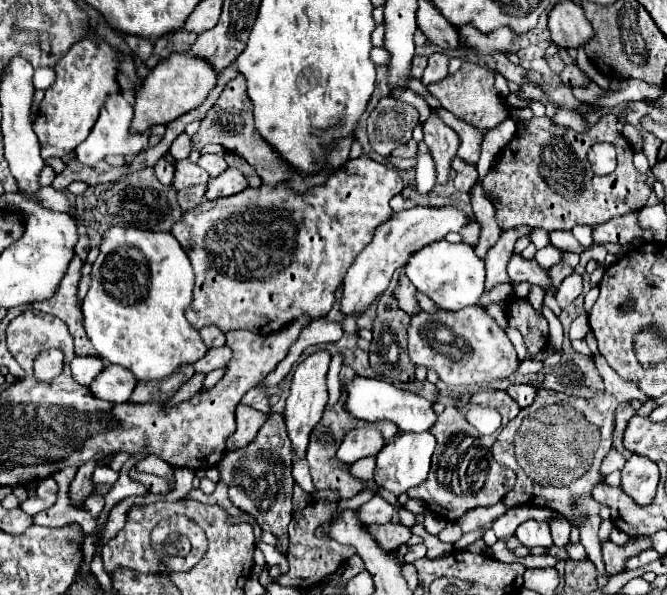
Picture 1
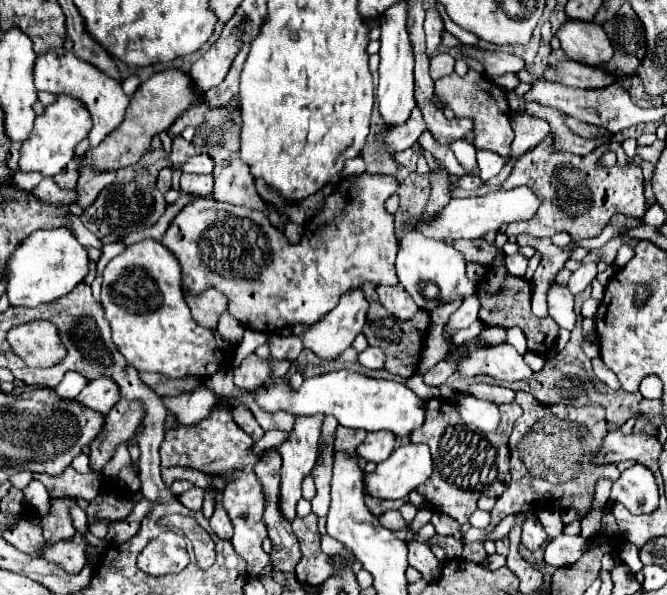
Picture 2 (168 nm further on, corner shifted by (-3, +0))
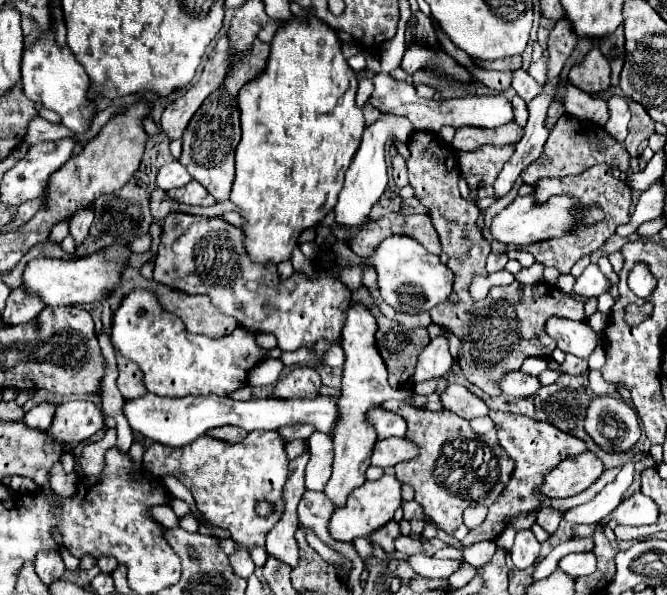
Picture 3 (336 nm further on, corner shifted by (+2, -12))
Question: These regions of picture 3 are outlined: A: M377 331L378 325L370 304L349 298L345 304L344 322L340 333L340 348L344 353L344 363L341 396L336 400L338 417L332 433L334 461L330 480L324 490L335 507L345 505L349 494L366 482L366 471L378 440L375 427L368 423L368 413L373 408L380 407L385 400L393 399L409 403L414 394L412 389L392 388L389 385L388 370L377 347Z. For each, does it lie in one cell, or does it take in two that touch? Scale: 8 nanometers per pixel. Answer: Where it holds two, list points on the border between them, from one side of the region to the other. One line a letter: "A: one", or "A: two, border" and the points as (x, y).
A: one

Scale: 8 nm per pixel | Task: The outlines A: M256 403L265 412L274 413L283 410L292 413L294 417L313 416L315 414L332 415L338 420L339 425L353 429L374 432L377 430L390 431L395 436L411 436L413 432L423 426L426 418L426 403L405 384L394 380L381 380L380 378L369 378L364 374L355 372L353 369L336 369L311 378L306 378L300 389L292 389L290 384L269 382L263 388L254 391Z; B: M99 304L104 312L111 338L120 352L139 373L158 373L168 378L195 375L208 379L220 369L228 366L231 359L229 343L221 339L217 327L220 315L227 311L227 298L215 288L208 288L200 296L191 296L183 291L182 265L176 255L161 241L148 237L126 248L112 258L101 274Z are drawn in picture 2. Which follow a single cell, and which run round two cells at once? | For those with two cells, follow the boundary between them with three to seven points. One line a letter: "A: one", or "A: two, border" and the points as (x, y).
A: one
B: two, border (186, 294), (184, 298), (190, 308), (191, 317), (201, 326), (216, 329)

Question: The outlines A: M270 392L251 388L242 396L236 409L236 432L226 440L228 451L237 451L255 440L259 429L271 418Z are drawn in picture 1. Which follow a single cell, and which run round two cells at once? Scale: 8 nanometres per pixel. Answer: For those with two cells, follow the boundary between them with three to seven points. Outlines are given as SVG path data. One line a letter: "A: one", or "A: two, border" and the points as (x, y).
A: two, border (240, 403), (242, 402), (254, 407), (268, 418)

